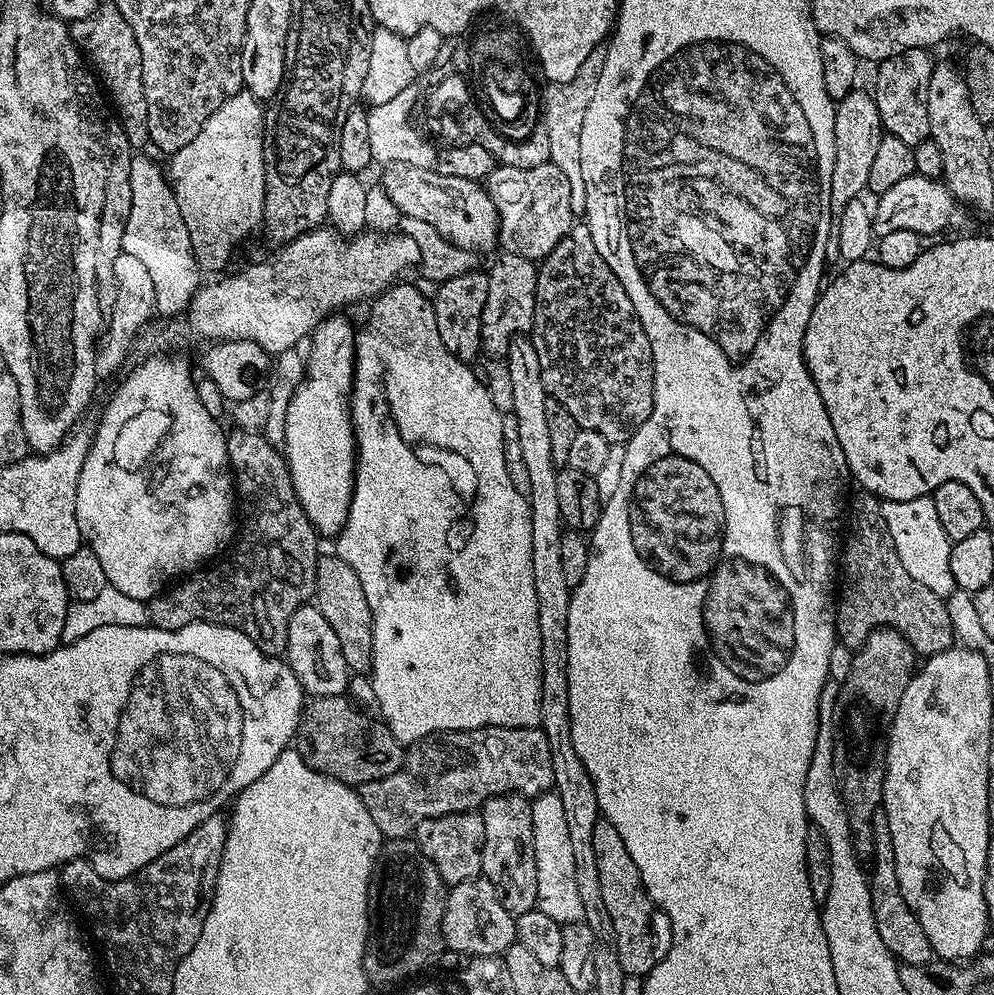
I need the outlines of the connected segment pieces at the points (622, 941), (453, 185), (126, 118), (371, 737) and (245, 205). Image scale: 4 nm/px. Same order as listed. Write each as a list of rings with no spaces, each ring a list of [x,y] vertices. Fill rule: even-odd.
[[[597,819],[592,835],[594,842],[594,866],[598,866],[598,886],[602,886],[602,900],[608,903],[610,926],[614,926],[612,941],[618,950],[618,962],[622,962],[625,976],[648,976],[654,970],[658,951],[652,945],[652,912],[654,905],[644,889],[642,874],[634,866],[634,858],[626,850],[618,830],[610,821]]]
[[[405,164],[402,170],[396,166],[385,168],[388,169],[384,172],[384,192],[400,216],[419,218],[434,226],[438,234],[477,254],[497,247],[500,219],[483,183],[470,178],[450,178],[446,174],[438,174],[431,167],[415,168]]]
[[[101,3],[90,18],[75,21],[70,35],[77,48],[94,69],[122,130],[133,150],[140,150],[149,143],[148,115],[146,114],[146,94],[142,86],[142,50],[138,50],[138,38],[130,30],[130,22],[122,18],[115,3]],[[93,64],[93,65],[92,65]],[[96,67],[96,68],[95,68]]]
[[[317,696],[307,701],[300,713],[294,747],[316,772],[359,786],[394,774],[404,761],[405,745],[394,738],[388,725],[379,718],[363,716],[361,709],[344,696]]]
[[[247,90],[235,92],[235,94],[231,96],[230,99],[228,99],[226,102],[222,102],[222,106],[218,106],[218,110],[214,110],[214,114],[210,114],[210,118],[206,118],[206,122],[202,126],[202,130],[200,131],[200,133],[198,133],[198,135],[194,138],[194,142],[189,142],[187,146],[182,146],[182,150],[178,150],[177,152],[171,153],[169,160],[172,161],[170,161],[169,164],[166,164],[166,175],[172,185],[174,194],[178,198],[178,210],[182,210],[182,222],[186,222],[186,230],[188,231],[188,234],[190,236],[190,242],[192,243],[192,249],[194,250],[194,258],[196,259],[196,264],[205,273],[216,271],[216,273],[219,273],[221,270],[224,270],[219,270],[219,268],[224,268],[227,266],[228,259],[230,259],[232,256],[232,251],[234,251],[235,248],[238,247],[239,244],[242,243],[243,240],[246,239],[247,236],[255,230],[255,228],[257,231],[258,222],[263,221],[264,218],[264,108],[262,107],[261,101],[255,100],[252,97],[252,95],[248,93]]]

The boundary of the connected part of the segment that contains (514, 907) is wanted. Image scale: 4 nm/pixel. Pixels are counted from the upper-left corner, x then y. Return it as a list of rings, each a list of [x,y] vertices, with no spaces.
[[[517,792],[495,796],[479,809],[484,823],[484,845],[480,871],[498,890],[502,906],[514,917],[536,908],[538,898],[538,862],[534,858],[534,830],[532,829],[532,800]]]

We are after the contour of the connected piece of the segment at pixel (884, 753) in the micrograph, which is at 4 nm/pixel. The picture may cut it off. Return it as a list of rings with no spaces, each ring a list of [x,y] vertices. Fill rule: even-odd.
[[[877,628],[866,638],[866,642],[855,649],[850,674],[839,681],[840,693],[836,696],[836,709],[832,712],[832,753],[834,754],[834,778],[836,789],[844,800],[844,809],[848,811],[848,821],[852,831],[852,840],[856,843],[856,851],[865,854],[874,845],[874,825],[878,813],[884,803],[884,772],[888,757],[888,730],[890,718],[898,710],[898,702],[902,702],[902,694],[906,694],[906,686],[912,680],[918,668],[918,657],[913,652],[910,642],[901,632],[892,628]]]

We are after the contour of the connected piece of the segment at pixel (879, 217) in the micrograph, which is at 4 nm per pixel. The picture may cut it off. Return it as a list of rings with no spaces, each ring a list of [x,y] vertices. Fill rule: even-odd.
[[[915,174],[902,178],[890,190],[875,197],[872,208],[872,230],[877,237],[885,236],[894,230],[914,230],[921,237],[928,238],[935,232],[944,232],[951,224],[960,220],[961,205],[949,190],[943,179],[931,180]]]

